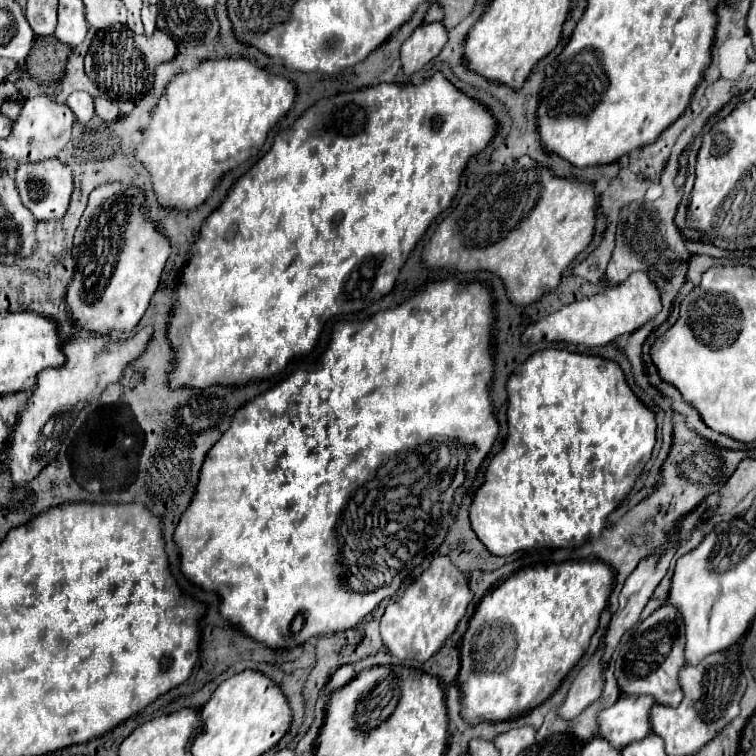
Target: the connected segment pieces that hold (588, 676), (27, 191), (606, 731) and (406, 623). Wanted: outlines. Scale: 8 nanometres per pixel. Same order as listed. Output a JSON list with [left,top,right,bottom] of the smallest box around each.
[[557,645,603,721],[15,159,73,221],[599,695,655,747],[381,555,473,663]]

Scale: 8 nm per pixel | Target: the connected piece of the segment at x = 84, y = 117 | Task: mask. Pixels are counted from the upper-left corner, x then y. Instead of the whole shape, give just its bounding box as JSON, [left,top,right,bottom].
[67,91,95,125]

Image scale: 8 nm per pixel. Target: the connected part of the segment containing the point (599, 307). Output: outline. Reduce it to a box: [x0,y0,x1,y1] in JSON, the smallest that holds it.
[523,273,661,345]

